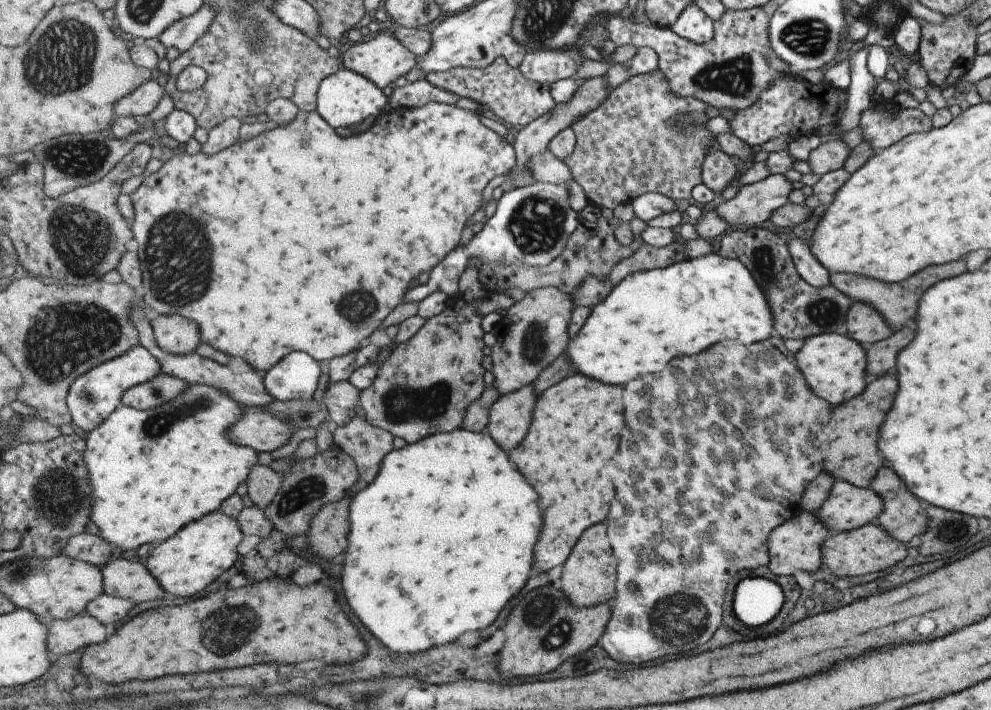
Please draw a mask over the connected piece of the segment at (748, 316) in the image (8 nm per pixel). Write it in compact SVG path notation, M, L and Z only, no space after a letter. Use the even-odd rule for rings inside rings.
M709 253L708 255L692 259L685 258L681 262L671 263L662 269L634 272L629 277L623 278L599 304L592 306L583 330L581 330L578 337L571 339L565 355L574 362L577 373L586 374L589 378L595 378L595 380L605 382L605 384L625 384L627 380L633 380L633 378L639 378L639 376L645 376L645 374L655 374L655 372L663 370L663 366L675 354L693 356L693 354L699 354L701 350L709 348L717 340L739 338L743 346L749 346L759 341L767 341L767 338L773 334L772 326L771 309L769 308L767 299L764 297L763 291L757 286L756 280L751 276L750 270L747 270L747 267L743 266L737 259L726 259L720 257L717 253Z

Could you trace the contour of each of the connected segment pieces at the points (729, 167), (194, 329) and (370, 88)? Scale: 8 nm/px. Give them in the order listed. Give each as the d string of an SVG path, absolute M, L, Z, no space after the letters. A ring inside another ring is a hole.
M713 147L705 155L701 167L702 183L715 194L721 193L739 174L728 154Z
M159 315L154 322L155 334L163 350L176 355L195 352L204 338L199 323L181 315Z
M347 68L327 77L318 92L319 114L333 128L357 126L369 116L374 116L376 119L382 118L382 110L387 104L390 104L390 97L383 92L382 87L377 86L363 74Z

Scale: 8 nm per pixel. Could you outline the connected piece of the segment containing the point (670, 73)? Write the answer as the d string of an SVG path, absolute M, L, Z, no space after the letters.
M753 7L742 11L728 11L724 8L723 14L717 20L712 21L713 36L711 40L703 44L695 44L683 37L678 37L670 27L662 28L656 25L642 26L641 24L634 24L632 21L633 16L627 19L611 17L605 24L608 38L597 48L600 52L599 61L608 61L613 48L623 46L623 44L634 45L635 47L649 46L656 54L658 60L657 69L664 74L672 93L681 97L696 98L709 106L713 106L713 108L729 108L738 111L751 106L774 79L779 79L781 76L793 76L791 72L783 74L771 68L771 66L767 66L767 56L774 55L768 44L768 18L768 12L761 7Z

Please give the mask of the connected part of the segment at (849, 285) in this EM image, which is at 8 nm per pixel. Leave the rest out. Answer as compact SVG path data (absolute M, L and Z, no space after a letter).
M955 260L955 262L947 262L947 264L941 264L941 266L927 266L923 268L921 272L904 278L899 282L884 283L877 279L864 277L863 275L856 275L851 273L832 273L828 272L830 283L842 293L845 293L852 301L861 301L871 305L890 326L890 329L894 333L901 327L912 323L916 317L916 307L920 296L929 288L933 286L935 282L941 282L945 278L951 278L951 276L957 276L965 272L965 264L963 260Z

